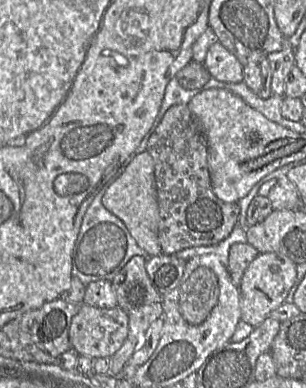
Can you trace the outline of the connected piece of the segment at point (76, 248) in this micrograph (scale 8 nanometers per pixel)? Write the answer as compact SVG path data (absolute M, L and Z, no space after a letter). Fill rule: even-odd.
M116 177L111 181L110 179L106 181L88 206L72 249L72 275L79 278L85 285L100 280L112 281L128 261L136 255L146 259L150 257L137 244L123 221L101 203L105 190L115 179Z

